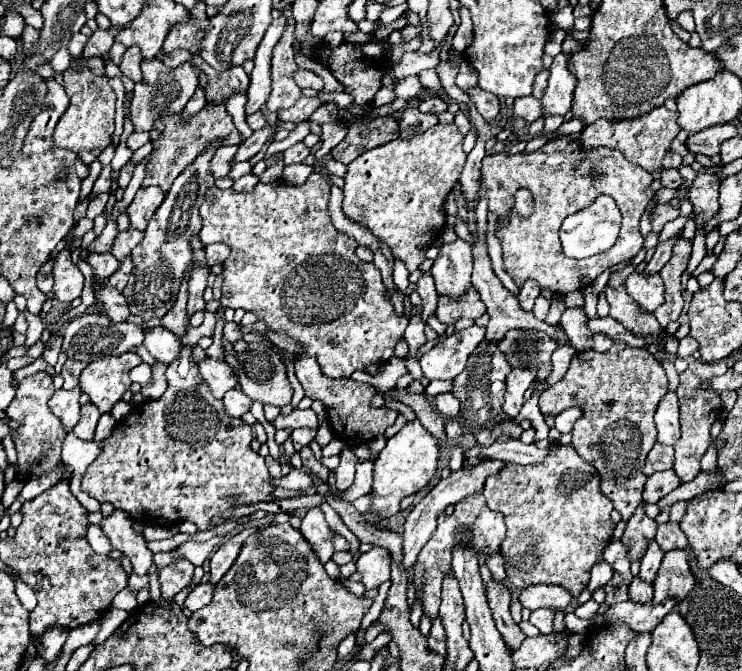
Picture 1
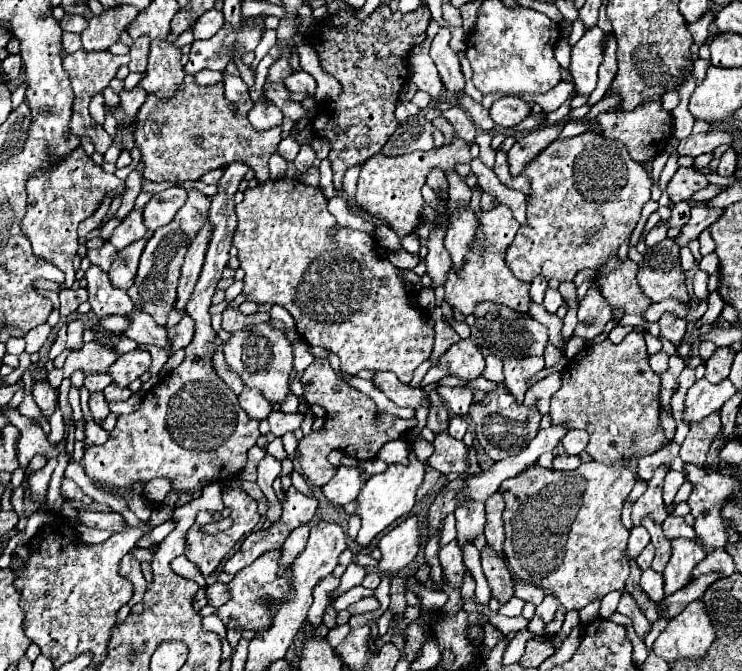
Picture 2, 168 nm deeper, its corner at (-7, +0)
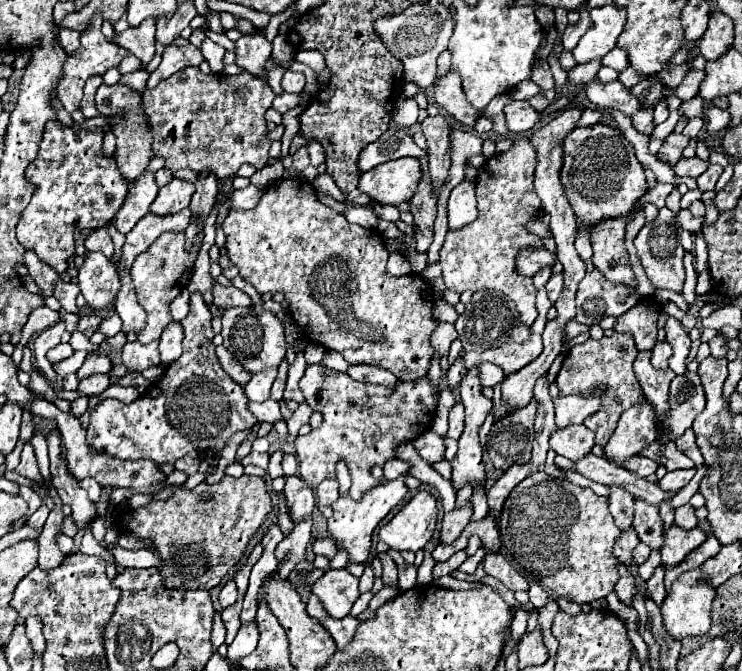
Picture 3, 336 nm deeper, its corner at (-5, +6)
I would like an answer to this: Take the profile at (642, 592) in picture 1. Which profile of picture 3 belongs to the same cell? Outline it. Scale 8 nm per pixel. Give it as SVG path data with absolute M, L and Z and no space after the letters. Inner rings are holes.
M657 567L655 573L653 573L653 577L647 581L647 595L649 595L657 605L663 603L663 599L665 599L665 595L667 595L665 585L663 585L663 567Z

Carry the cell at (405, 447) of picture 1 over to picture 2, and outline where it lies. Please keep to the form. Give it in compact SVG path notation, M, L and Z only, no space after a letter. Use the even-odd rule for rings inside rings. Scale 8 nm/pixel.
M409 449L409 463L407 465L389 465L387 471L373 475L369 481L365 481L361 493L359 493L359 509L357 513L361 515L361 531L357 535L357 543L359 545L369 545L371 539L381 533L383 529L387 529L395 519L407 515L413 505L415 505L415 493L419 489L419 485L423 483L427 471L427 463L417 459L415 451Z

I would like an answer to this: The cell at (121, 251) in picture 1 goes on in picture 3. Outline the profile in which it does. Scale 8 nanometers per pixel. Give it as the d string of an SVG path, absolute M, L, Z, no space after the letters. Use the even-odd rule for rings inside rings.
M151 171L139 175L131 183L127 199L125 199L125 203L121 205L121 209L115 215L115 227L117 227L119 233L127 235L135 227L135 223L145 213L149 213L149 205L157 197L157 191L159 191L159 187L155 183L155 173L151 173Z

